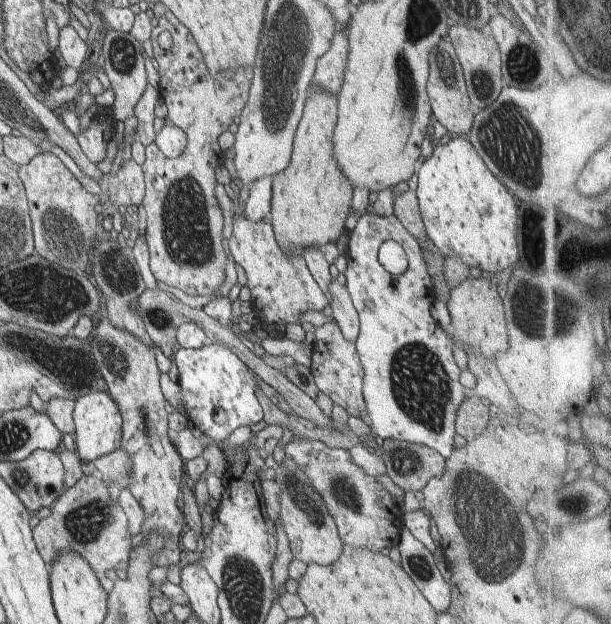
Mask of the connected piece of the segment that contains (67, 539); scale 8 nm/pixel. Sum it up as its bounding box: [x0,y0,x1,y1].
[33,475,134,577]

